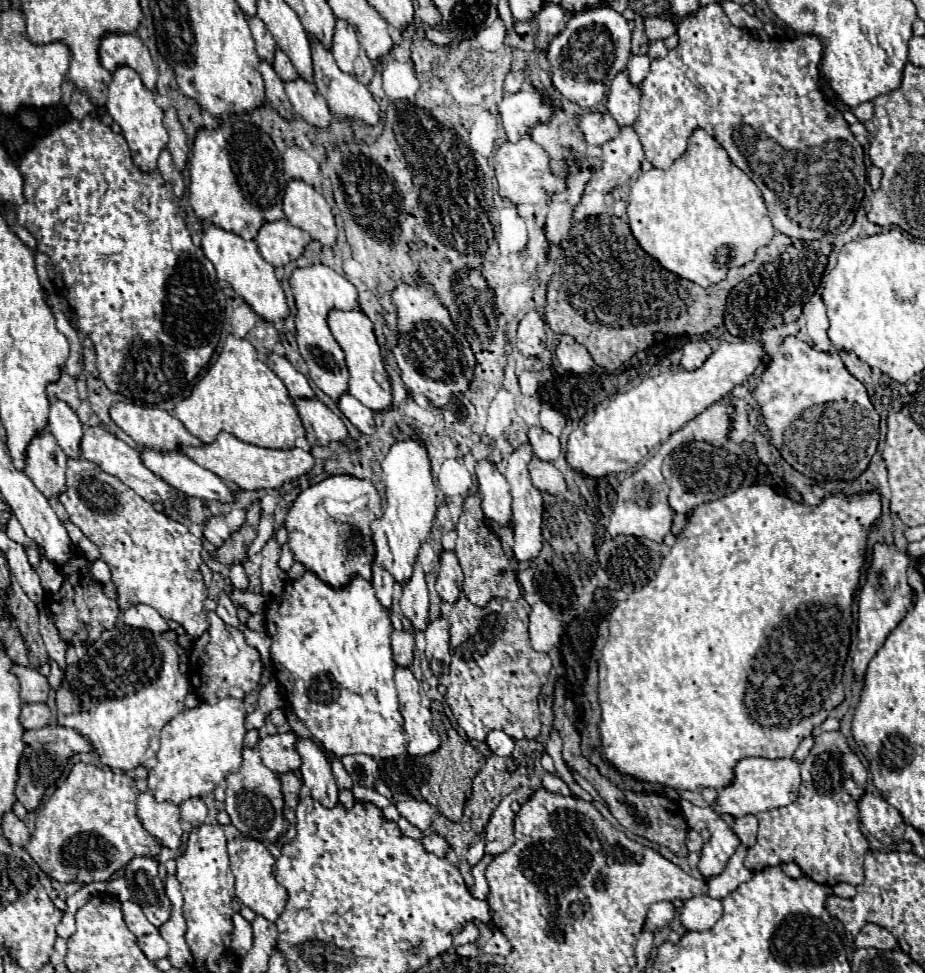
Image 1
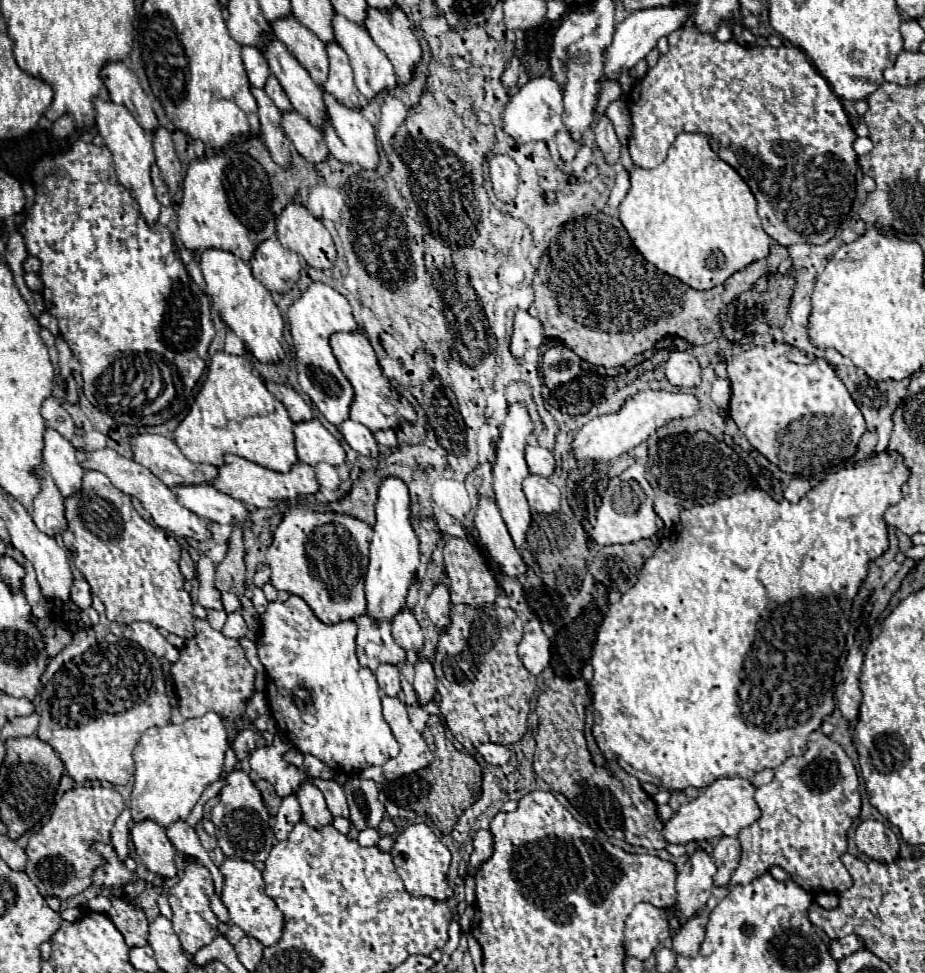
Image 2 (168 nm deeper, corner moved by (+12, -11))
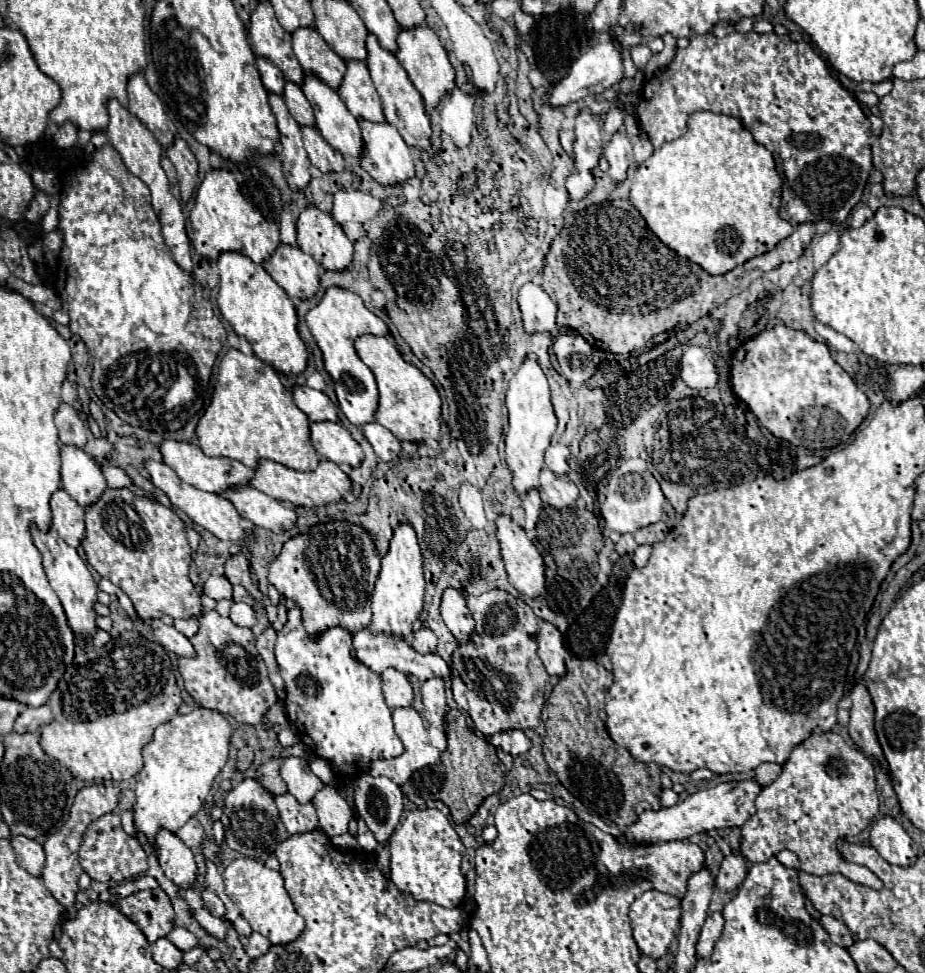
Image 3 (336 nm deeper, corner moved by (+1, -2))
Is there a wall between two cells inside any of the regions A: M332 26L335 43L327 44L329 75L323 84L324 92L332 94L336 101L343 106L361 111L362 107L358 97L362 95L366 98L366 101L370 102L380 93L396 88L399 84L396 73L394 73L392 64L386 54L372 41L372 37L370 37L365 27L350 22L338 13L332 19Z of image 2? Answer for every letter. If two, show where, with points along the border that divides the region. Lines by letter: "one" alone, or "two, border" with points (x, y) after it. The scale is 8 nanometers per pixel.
A: two, border (335, 43), (347, 55), (354, 85), (361, 94)

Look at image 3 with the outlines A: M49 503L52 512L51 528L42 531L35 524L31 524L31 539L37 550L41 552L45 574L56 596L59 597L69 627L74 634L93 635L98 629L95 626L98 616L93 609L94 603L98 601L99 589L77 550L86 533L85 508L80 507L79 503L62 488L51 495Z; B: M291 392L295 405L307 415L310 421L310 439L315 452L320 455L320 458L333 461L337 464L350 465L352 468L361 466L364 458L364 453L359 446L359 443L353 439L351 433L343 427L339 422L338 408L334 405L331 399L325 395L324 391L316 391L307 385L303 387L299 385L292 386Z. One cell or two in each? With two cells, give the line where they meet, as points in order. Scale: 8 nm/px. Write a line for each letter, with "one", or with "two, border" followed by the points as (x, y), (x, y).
A: two, border (52, 525), (52, 528), (68, 544), (76, 549)
B: two, border (310, 422), (315, 420), (333, 420), (338, 422)

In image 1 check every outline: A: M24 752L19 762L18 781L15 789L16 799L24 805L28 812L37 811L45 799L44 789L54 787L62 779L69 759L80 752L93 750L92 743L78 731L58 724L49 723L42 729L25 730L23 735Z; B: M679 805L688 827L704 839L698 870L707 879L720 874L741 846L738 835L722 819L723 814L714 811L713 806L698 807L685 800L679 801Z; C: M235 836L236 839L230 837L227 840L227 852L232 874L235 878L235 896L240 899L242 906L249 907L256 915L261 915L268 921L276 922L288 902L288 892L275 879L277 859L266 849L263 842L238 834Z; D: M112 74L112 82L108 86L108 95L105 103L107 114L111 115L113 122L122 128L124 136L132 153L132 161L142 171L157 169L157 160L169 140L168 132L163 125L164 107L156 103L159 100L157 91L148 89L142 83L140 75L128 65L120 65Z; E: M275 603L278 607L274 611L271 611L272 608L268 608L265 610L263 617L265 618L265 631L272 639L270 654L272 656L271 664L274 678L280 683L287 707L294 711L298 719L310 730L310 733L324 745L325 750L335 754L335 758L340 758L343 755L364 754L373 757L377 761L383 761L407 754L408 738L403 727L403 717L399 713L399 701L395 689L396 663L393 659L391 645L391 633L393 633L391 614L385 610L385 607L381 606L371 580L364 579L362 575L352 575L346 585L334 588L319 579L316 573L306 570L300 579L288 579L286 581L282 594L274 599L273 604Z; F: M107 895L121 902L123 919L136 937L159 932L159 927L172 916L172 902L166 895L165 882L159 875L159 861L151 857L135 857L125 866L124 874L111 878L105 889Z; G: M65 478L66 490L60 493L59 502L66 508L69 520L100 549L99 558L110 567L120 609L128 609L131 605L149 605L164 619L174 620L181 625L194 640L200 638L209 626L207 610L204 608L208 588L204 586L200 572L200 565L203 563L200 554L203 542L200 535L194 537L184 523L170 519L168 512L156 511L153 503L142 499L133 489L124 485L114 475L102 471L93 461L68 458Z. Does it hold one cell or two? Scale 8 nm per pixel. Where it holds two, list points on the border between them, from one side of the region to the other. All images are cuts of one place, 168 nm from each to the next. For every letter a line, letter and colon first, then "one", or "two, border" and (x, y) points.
A: one
B: one
C: one
D: one
E: one
F: two, border (121, 902), (125, 900), (135, 902), (140, 907), (144, 916), (158, 928)
G: one

